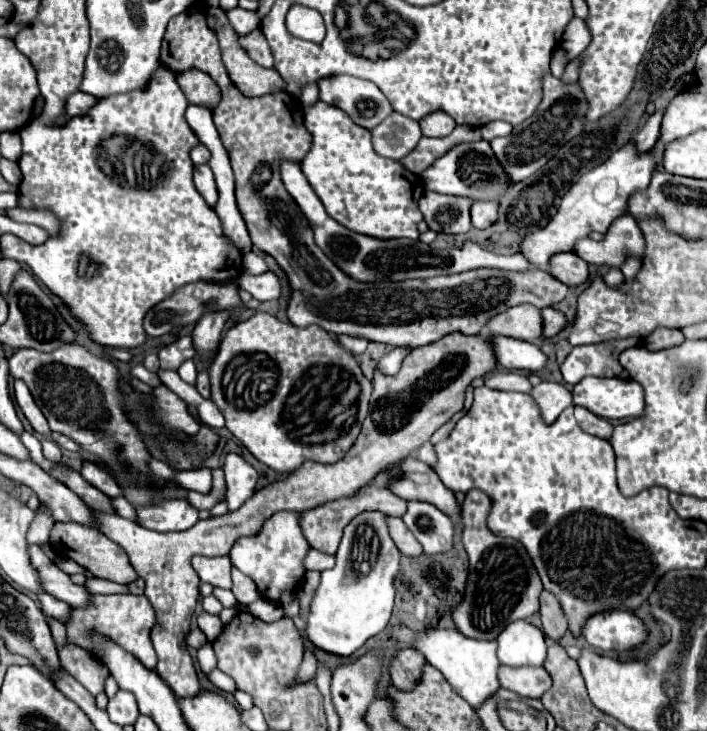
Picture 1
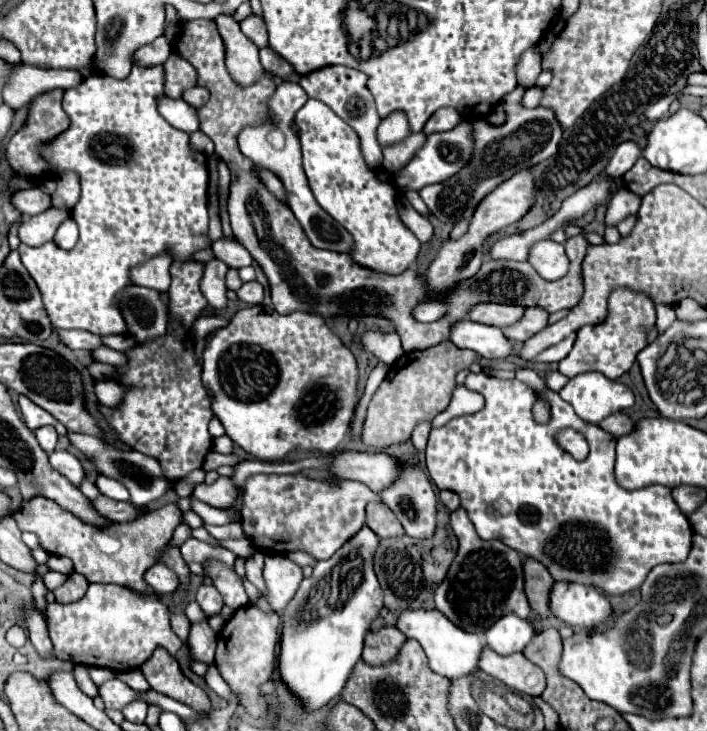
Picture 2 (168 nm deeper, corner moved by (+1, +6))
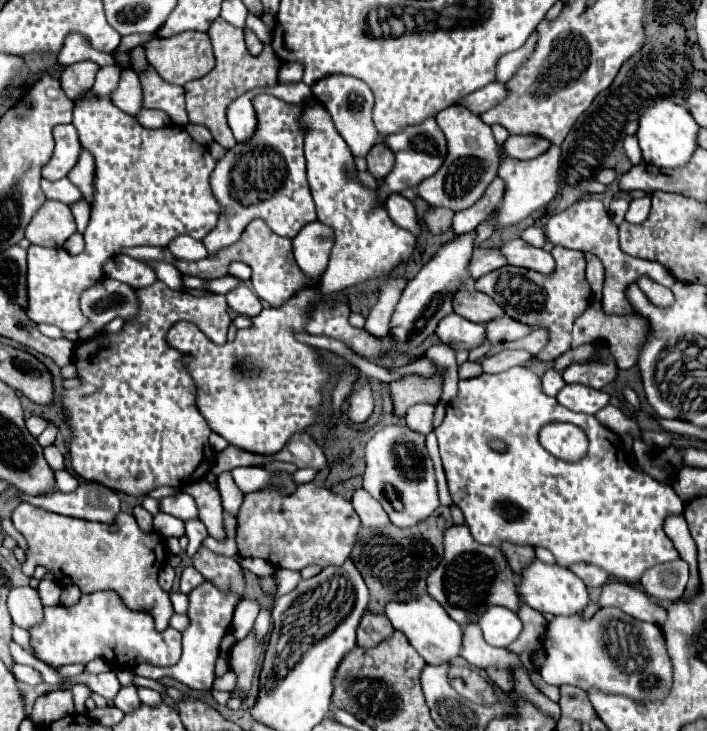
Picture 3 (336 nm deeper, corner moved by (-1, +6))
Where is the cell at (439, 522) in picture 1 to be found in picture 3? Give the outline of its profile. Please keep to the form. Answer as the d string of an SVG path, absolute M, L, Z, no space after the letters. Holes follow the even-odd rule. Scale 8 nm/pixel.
M403 424L385 426L367 442L365 460L363 488L385 508L395 526L411 528L421 520L427 520L439 506L433 462L425 448L425 436Z

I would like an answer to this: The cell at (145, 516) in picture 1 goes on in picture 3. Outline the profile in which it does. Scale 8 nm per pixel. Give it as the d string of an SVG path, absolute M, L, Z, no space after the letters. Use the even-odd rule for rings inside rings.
M97 482L81 484L71 494L63 494L63 492L55 492L47 496L21 494L19 500L31 502L33 506L39 506L57 514L105 522L105 524L111 524L111 520L115 520L115 516L119 514L117 494L111 488Z

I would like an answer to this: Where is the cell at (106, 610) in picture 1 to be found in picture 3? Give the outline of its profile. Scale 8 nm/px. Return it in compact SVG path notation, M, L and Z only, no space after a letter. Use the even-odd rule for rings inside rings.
M91 592L83 594L75 606L45 608L41 626L31 630L31 646L39 660L51 666L63 664L87 664L95 658L107 660L121 670L135 670L139 664L173 666L181 656L181 632L169 628L159 632L149 612L131 612L115 596L115 592Z

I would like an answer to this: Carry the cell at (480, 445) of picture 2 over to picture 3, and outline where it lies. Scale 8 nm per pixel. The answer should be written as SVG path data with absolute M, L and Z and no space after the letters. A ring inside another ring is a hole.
M515 366L499 374L459 380L459 396L447 406L445 420L435 428L435 434L451 498L463 510L465 522L479 544L499 546L501 542L511 542L533 548L541 546L565 568L575 562L593 564L627 584L639 584L641 576L657 562L679 558L677 548L663 530L663 522L673 514L683 514L683 500L669 484L635 472L625 462L627 456L617 434L603 428L595 416L563 408L543 392L541 378L529 368ZM551 422L573 422L581 426L589 438L589 454L579 462L563 462L551 456L539 442L539 430ZM491 442L503 442L505 452L495 450Z

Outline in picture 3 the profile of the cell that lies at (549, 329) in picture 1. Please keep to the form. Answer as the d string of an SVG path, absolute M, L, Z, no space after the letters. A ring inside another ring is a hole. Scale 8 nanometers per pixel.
M509 316L491 320L487 324L487 340L491 344L501 344L501 342L511 342L519 340L527 334L531 334L535 328L527 328L527 324L519 324L519 320L511 320Z

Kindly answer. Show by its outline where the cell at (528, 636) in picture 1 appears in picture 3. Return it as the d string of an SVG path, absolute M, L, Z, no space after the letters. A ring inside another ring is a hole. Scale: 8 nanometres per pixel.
M489 608L481 618L479 626L483 630L483 636L487 644L491 646L509 646L515 642L523 630L523 624L519 616L509 608Z

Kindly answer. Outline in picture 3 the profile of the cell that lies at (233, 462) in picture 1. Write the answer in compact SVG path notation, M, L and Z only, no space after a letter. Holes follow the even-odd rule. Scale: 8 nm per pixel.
M181 492L179 496L169 496L169 498L163 498L161 500L161 512L167 512L167 514L173 514L181 520L191 520L191 518L199 518L199 510L197 510L197 504L195 500Z

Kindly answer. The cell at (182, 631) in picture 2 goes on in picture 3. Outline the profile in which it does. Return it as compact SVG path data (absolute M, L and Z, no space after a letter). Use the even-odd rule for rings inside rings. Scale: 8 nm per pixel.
M19 504L13 510L13 526L23 534L23 538L29 544L29 552L27 552L27 562L23 564L23 572L33 578L33 570L35 566L45 566L49 572L55 574L55 580L63 586L63 584L77 584L81 588L83 594L95 592L95 590L115 590L119 594L123 594L123 602L131 608L131 610L145 610L155 618L155 628L157 630L165 630L169 626L171 616L175 614L173 604L169 600L169 594L163 592L163 588L159 588L157 582L157 572L161 568L161 564L165 562L165 538L151 530L151 532L143 532L137 524L137 520L133 518L133 514L125 514L121 512L113 524L105 524L101 522L89 522L89 520L79 520L79 518L69 518L69 516L59 516L57 512L43 512L43 508L35 508L33 504Z

